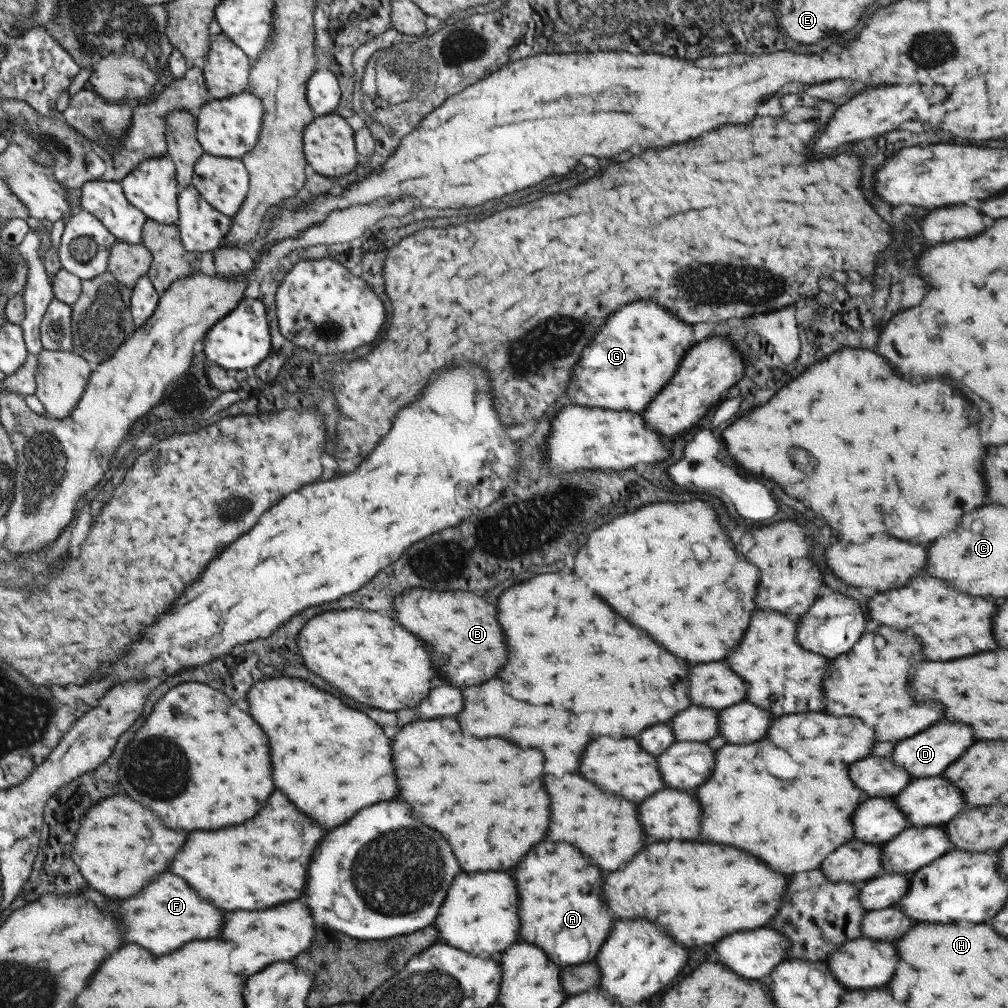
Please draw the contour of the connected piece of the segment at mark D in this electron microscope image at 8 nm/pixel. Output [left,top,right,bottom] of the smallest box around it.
[890,721,977,778]

